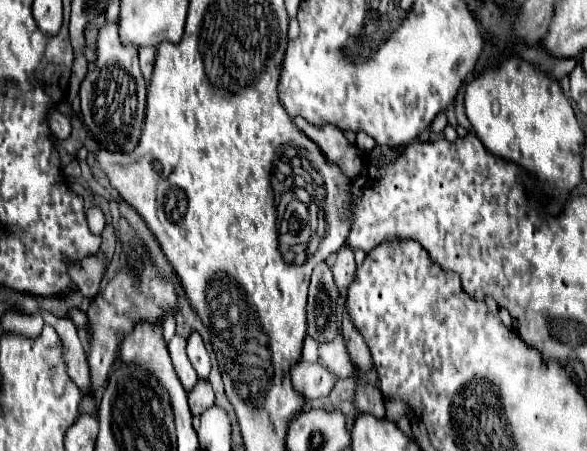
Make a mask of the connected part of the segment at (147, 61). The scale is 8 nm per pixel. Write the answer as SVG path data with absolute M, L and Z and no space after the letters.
M140 49L140 69L142 69L142 75L146 81L150 81L152 77L152 69L154 69L154 55L156 51L154 49Z

